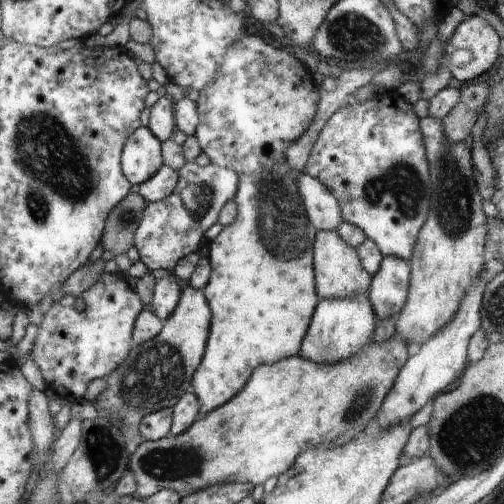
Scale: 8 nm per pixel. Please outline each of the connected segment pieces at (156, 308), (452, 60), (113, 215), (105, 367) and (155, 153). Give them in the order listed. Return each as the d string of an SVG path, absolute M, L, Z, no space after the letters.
M172 273L158 274L150 309L163 322L169 319L180 301L182 283Z
M477 15L466 17L455 29L452 37L447 40L442 62L450 72L451 76L460 82L470 82L484 72L488 72L498 61L502 60L500 55L500 37L492 26L482 17Z
M130 194L110 212L105 224L105 235L102 236L102 246L106 251L115 255L134 252L134 232L141 224L142 212L145 212L147 203L139 194Z
M122 271L113 274L102 272L98 282L84 290L79 298L66 294L52 304L40 324L30 350L30 359L39 368L46 385L63 398L83 403L88 384L97 378L108 378L125 362L126 356L134 349L133 332L136 330L138 316L141 315L142 302L135 290L127 283L127 275Z
M138 128L126 140L121 153L121 169L130 184L146 183L163 164L161 143L148 128Z

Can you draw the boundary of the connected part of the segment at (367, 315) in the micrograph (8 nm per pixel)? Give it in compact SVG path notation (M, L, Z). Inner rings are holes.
M369 296L356 298L319 298L314 310L310 326L300 346L299 356L304 356L318 364L336 364L340 360L348 360L360 351L362 346L373 342L376 330L376 312Z

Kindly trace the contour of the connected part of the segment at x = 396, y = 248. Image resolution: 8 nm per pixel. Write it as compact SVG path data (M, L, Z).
M388 89L386 93L377 92L366 104L350 100L338 112L334 112L320 130L303 171L305 175L320 180L332 192L340 204L344 222L361 228L367 239L378 246L383 256L394 256L406 261L410 260L418 234L426 222L432 192L420 119L412 109L412 104L402 95Z

